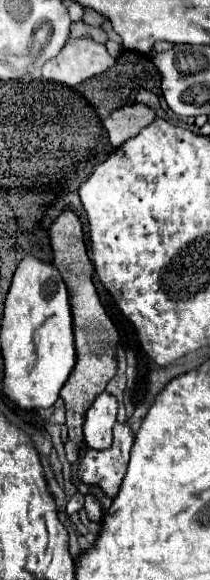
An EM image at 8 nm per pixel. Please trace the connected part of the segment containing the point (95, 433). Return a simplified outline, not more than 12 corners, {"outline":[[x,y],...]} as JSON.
{"outline":[[111,393],[95,397],[85,415],[85,441],[107,449],[117,417]]}

